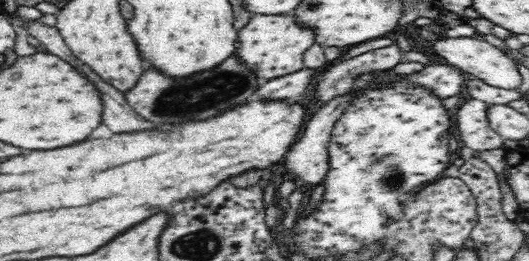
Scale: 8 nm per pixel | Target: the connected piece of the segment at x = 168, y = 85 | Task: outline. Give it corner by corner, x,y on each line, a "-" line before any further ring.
237,51
230,55
224,63
214,67
212,71
196,73
186,79
170,79
164,72
156,71
154,67
146,69
138,83
124,93
126,101
134,107
138,115
152,123
188,123
188,121
204,121
210,117
216,117
228,109
234,109
236,105
246,103
252,93
258,89
258,79
256,75
242,65
242,60
238,61

